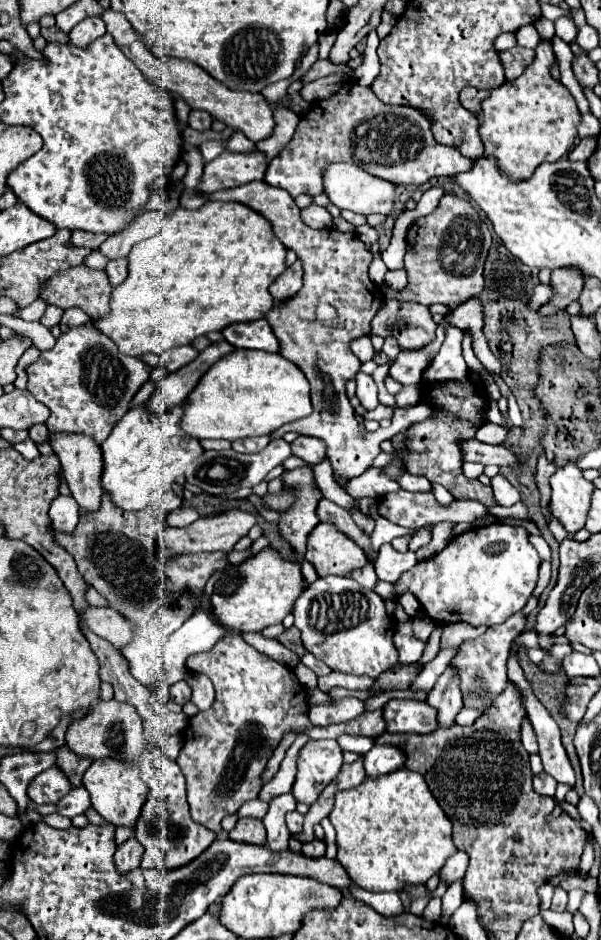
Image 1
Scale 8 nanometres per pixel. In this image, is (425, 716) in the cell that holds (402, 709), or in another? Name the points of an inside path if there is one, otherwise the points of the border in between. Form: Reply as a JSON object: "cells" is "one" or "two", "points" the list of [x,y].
{"cells":"one","points":[[417,708]]}

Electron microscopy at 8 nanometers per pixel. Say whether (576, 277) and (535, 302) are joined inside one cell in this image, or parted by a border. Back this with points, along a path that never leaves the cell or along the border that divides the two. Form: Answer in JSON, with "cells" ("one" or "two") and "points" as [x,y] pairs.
{"cells":"two","points":[[540,309],[555,295],[555,288],[551,287],[550,283]]}

